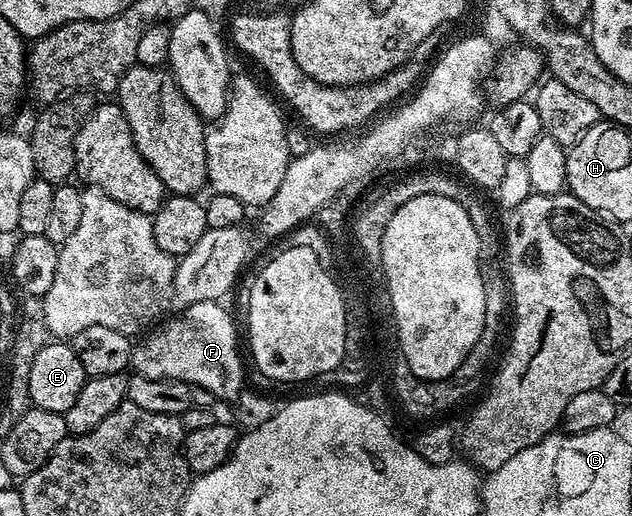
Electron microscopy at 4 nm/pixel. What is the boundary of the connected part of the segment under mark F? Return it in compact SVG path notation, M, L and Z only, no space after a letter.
M195 302L184 306L183 310L179 315L165 321L162 320L159 324L156 324L149 332L146 332L141 338L143 338L139 343L138 341L132 346L131 350L131 361L130 366L132 370L141 376L150 377L154 380L181 380L186 383L190 383L191 386L201 387L211 391L218 402L223 403L223 401L229 401L229 403L236 402L242 391L245 389L245 371L243 369L243 363L239 355L239 347L237 345L237 331L233 323L232 317L229 315L228 311L223 307L224 304L220 302Z

